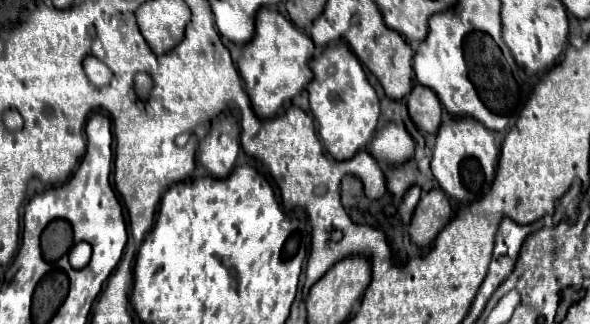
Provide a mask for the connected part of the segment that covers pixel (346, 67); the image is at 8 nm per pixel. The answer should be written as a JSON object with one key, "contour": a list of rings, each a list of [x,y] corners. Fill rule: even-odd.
{"contour":[[[331,42],[329,46],[325,46],[321,56],[311,62],[311,68],[315,78],[307,88],[309,106],[315,122],[319,124],[317,130],[323,146],[335,160],[349,160],[365,148],[375,132],[379,118],[379,98],[369,84],[361,62],[357,60],[357,56],[353,56],[345,42]],[[331,66],[335,68],[335,74],[329,74]]]}

